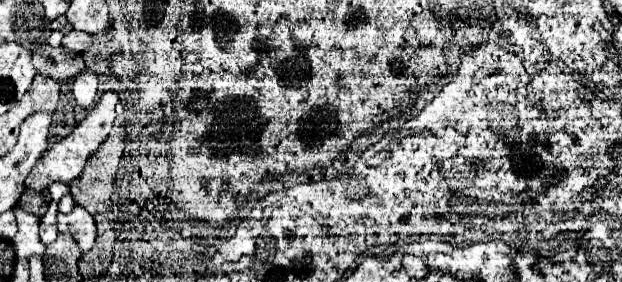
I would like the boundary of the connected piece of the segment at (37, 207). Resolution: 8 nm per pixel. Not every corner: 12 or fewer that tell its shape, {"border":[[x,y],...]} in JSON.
{"border":[[26,189],[20,207],[36,217],[48,211],[48,191]]}

